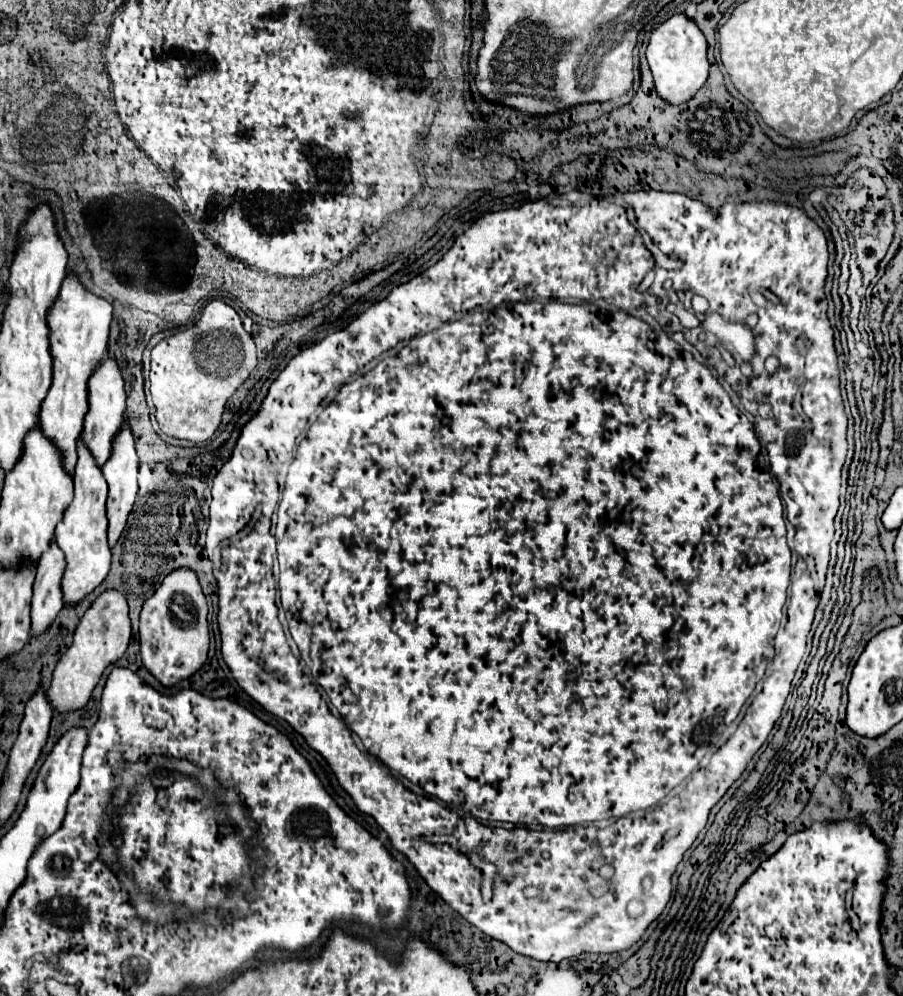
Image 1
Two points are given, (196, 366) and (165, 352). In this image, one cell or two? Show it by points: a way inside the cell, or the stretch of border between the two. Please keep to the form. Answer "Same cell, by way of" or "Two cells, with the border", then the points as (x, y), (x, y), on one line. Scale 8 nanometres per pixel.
Same cell, by way of (180, 364)

